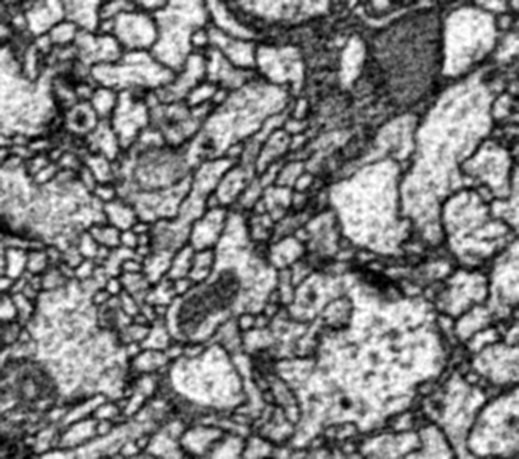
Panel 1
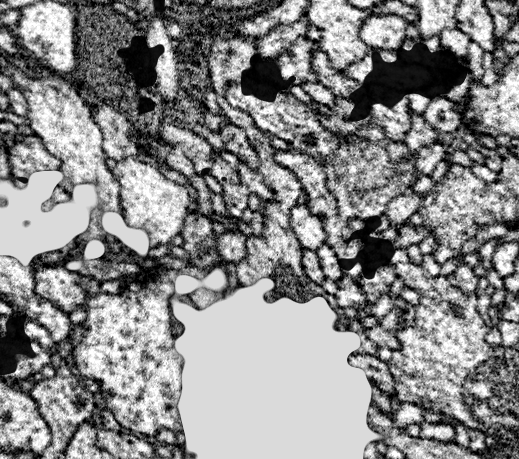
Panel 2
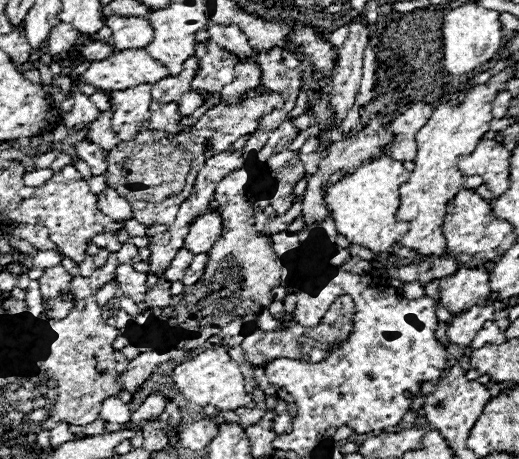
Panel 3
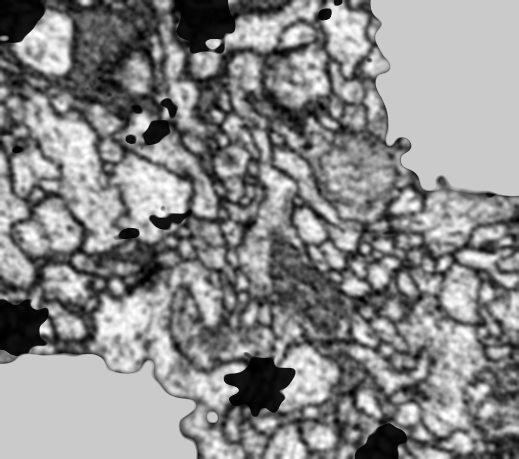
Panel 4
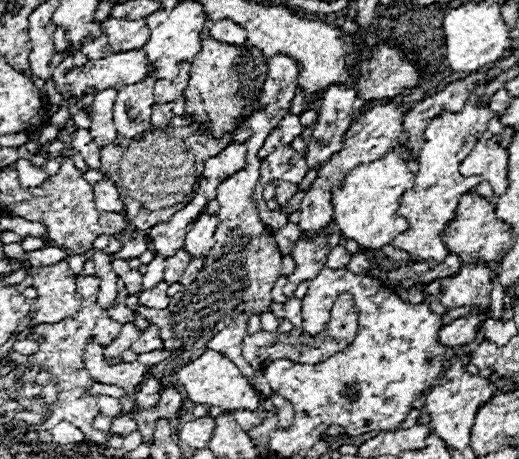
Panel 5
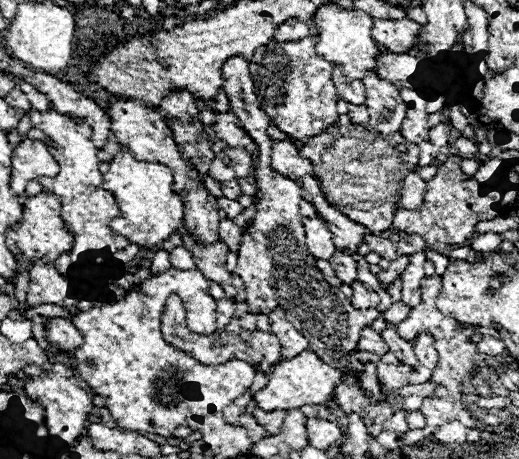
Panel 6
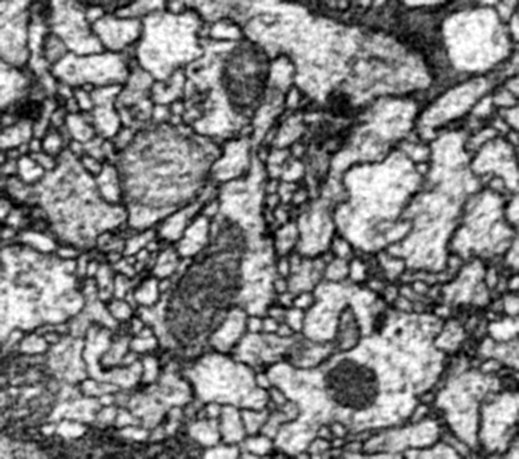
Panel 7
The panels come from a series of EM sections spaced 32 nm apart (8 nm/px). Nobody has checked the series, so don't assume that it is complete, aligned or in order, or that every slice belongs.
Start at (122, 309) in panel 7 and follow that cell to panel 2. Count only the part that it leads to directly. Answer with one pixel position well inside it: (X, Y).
(397, 319)

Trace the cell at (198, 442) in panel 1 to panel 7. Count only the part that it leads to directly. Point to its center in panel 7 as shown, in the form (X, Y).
(207, 433)

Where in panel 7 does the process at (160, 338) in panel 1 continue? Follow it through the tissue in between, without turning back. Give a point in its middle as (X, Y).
(146, 341)

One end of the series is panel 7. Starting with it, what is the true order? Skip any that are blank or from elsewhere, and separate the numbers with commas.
7, 6, 5, 4, 3, 2, 1

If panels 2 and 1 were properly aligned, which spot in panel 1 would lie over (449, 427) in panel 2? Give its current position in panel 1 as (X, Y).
(71, 426)

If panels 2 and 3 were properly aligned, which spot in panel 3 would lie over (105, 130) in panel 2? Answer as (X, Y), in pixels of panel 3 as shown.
(411, 132)

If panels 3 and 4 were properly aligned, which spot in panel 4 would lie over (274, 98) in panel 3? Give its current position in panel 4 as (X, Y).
(249, 97)

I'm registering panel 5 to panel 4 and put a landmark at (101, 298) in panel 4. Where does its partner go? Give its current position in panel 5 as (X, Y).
(430, 303)

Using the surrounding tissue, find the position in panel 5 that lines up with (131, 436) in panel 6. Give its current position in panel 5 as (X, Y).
(387, 436)

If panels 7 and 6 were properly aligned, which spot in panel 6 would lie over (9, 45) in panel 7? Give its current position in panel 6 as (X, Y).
(504, 51)

